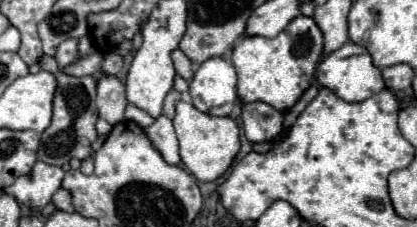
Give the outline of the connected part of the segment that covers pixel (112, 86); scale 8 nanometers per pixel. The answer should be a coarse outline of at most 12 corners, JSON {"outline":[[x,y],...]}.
{"outline":[[117,77],[97,81],[99,117],[111,125],[123,121],[127,99]]}

